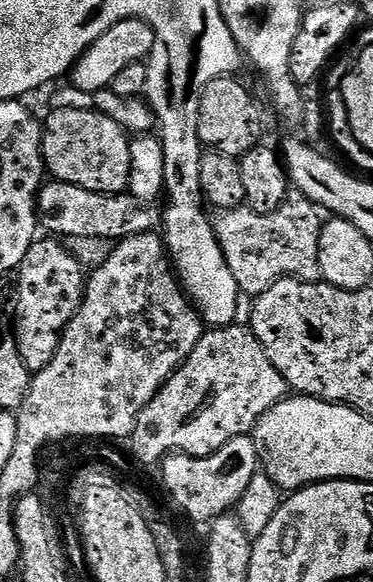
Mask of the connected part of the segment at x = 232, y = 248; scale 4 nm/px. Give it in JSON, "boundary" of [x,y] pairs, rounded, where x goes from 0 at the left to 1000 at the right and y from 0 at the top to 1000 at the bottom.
{"boundary":[[[794,335],[732,366],[684,366],[678,359],[646,356],[614,359],[592,373],[601,375],[582,378],[576,390],[646,505],[665,509],[668,503],[668,512],[684,514],[759,476],[850,467],[847,433],[858,418],[863,366],[845,345]]]}

